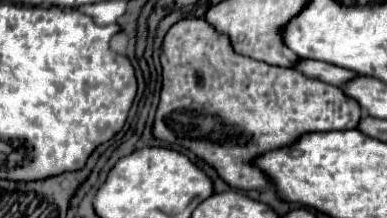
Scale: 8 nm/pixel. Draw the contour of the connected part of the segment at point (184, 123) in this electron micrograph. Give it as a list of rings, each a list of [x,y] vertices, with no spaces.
[[[182,19],[170,27],[160,49],[162,63],[162,91],[160,105],[154,115],[152,135],[170,145],[180,145],[192,151],[198,159],[204,159],[218,177],[236,189],[258,189],[268,185],[266,175],[262,175],[250,161],[270,149],[290,145],[298,135],[308,131],[336,131],[354,129],[360,117],[358,103],[346,97],[338,87],[322,83],[318,79],[308,79],[294,69],[272,67],[262,61],[242,57],[232,51],[226,35],[216,33],[204,19]]]

